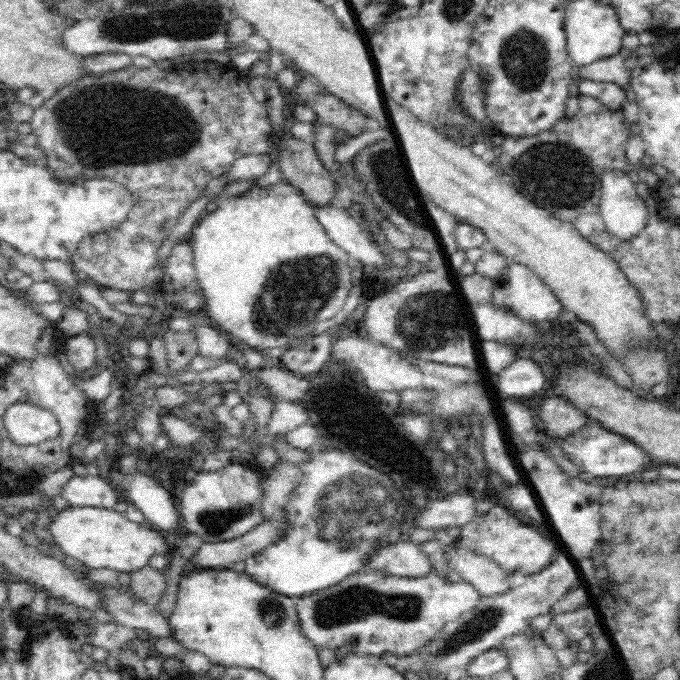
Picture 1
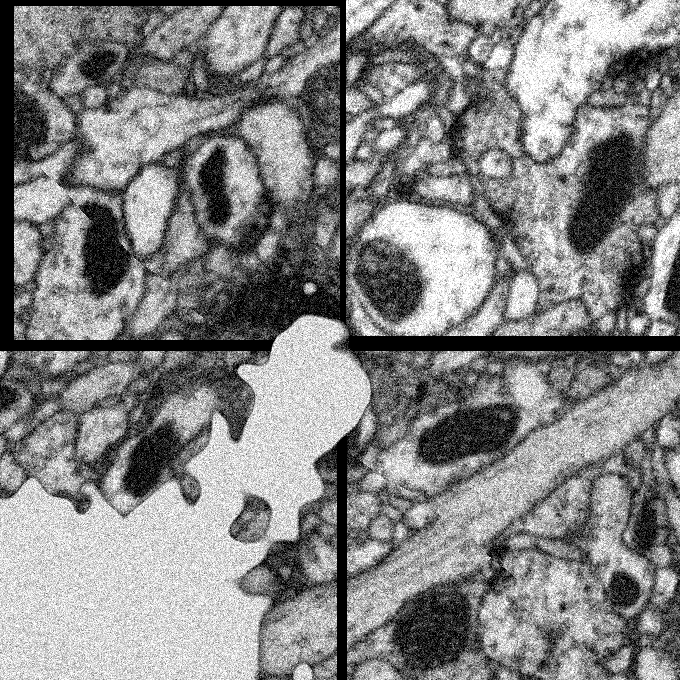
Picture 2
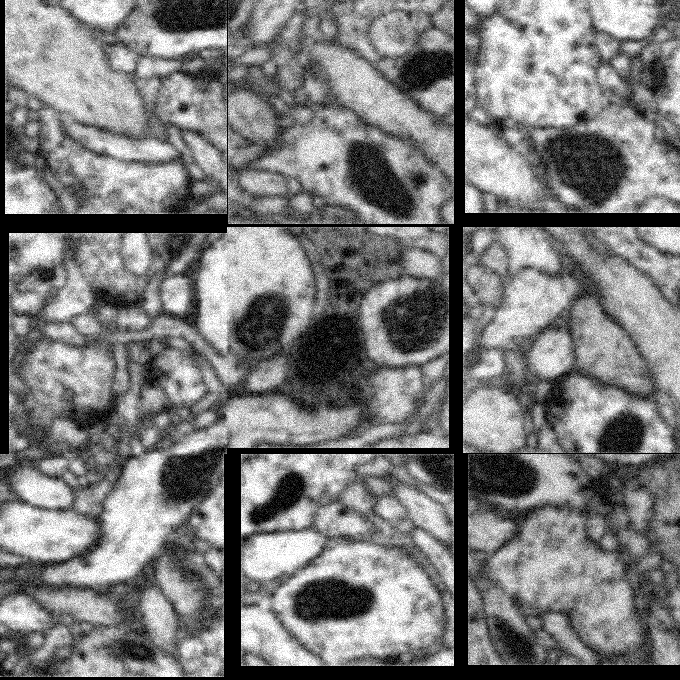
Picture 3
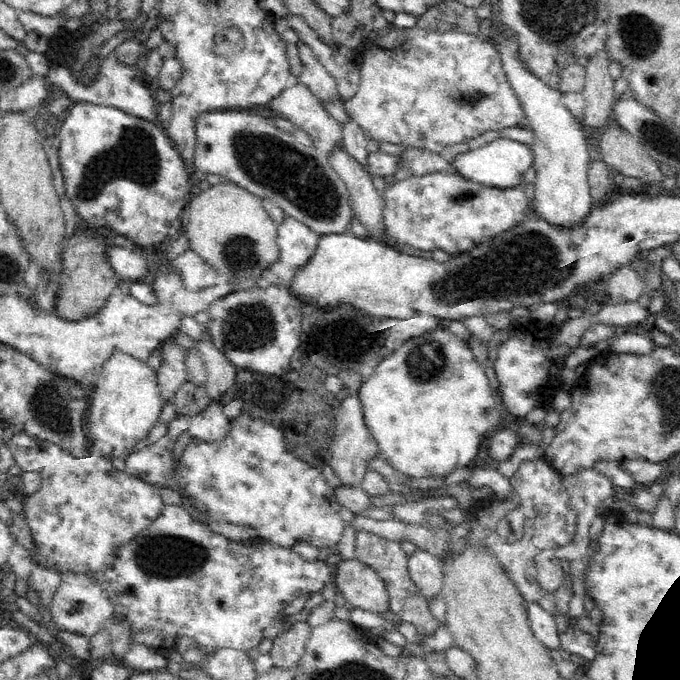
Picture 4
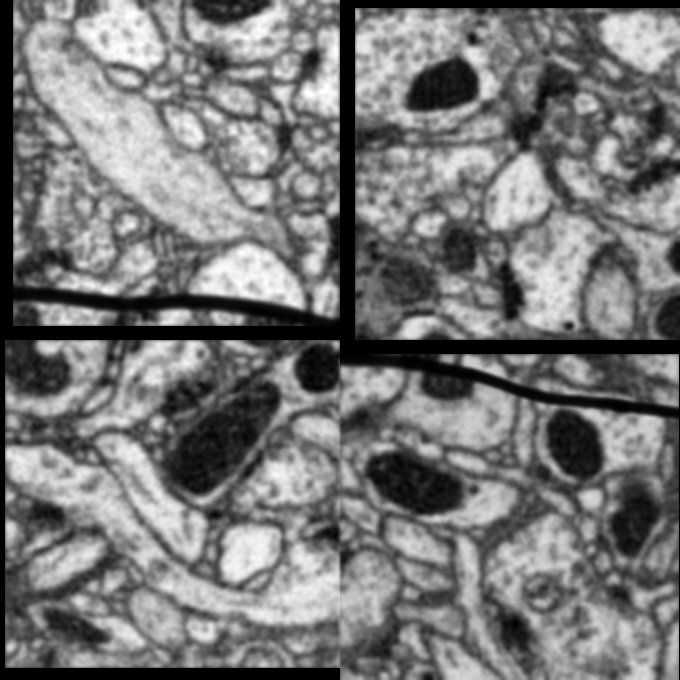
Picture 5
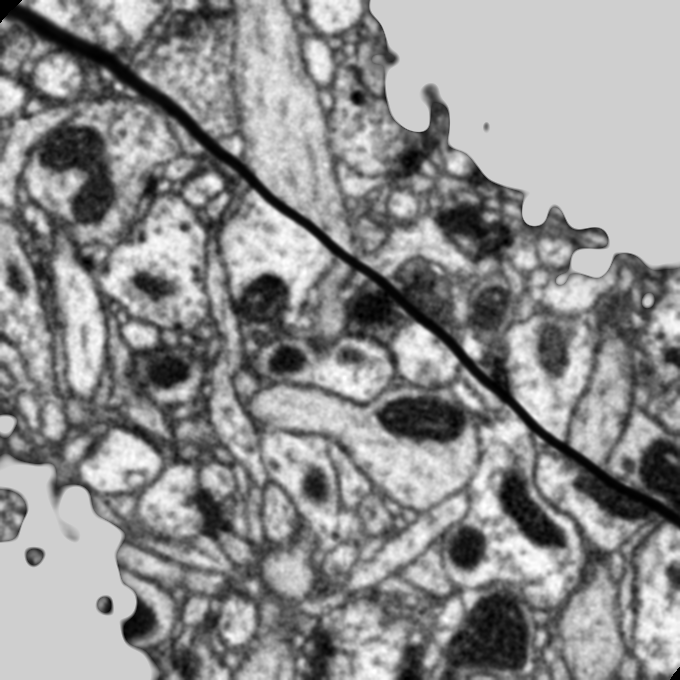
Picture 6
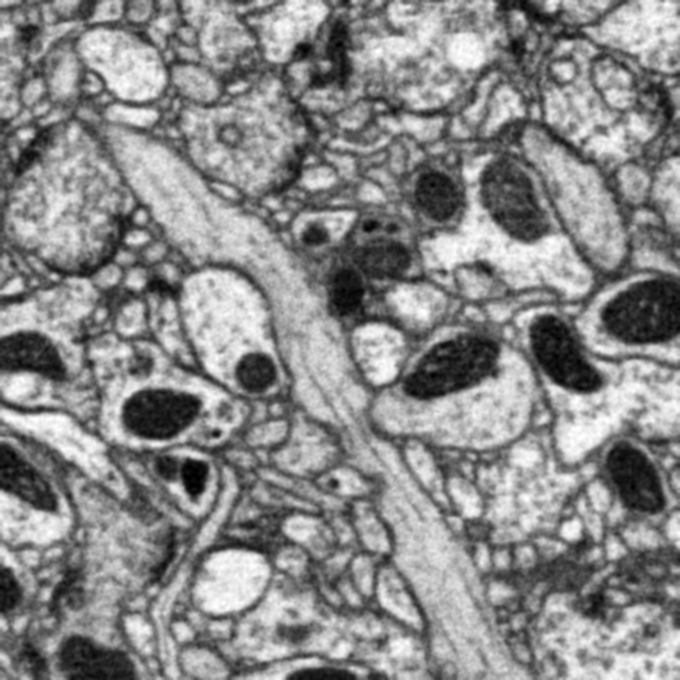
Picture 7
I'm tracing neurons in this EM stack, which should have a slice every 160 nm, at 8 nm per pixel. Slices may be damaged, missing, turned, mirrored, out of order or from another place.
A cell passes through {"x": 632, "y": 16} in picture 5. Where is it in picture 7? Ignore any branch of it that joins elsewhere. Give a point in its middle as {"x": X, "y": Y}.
{"x": 657, "y": 27}

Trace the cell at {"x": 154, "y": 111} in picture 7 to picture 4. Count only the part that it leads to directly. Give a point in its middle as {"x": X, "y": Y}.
{"x": 424, "y": 568}

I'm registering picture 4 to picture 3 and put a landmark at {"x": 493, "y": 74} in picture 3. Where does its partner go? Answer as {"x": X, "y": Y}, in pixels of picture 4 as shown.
{"x": 127, "y": 520}

